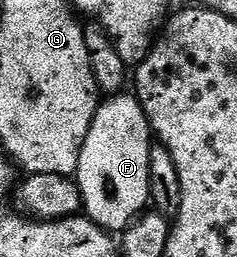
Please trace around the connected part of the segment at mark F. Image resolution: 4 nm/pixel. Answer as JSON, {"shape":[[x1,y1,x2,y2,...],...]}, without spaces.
{"shape":[[114,94,105,100,108,101,97,107,90,134,86,134,86,142,82,142,74,179,82,194,83,215,109,234,123,234,144,215,152,198,150,150,154,137,135,95]]}

